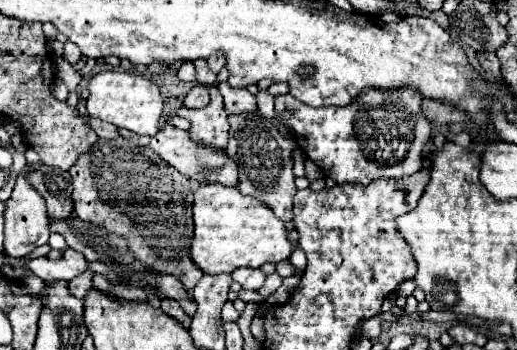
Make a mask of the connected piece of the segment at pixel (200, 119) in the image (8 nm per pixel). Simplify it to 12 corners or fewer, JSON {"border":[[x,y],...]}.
{"border":[[212,85],[202,109],[178,109],[188,137],[216,151],[228,143],[228,113]]}

